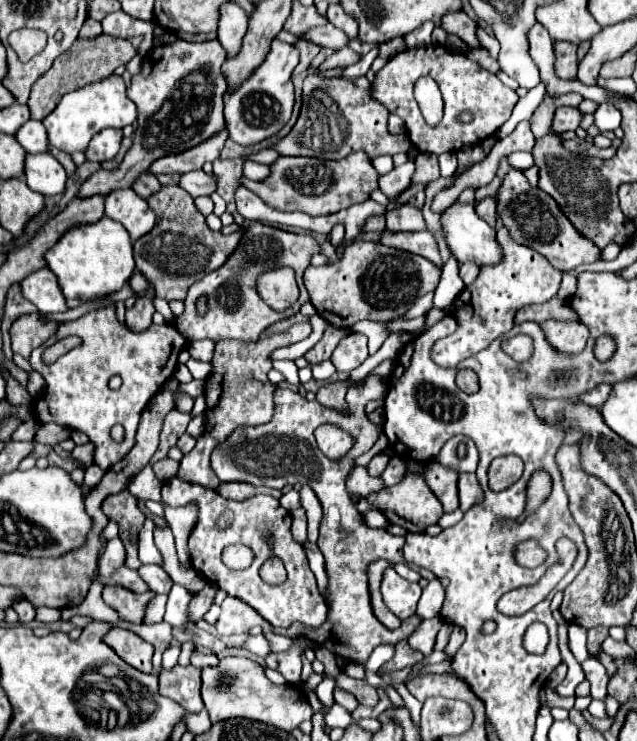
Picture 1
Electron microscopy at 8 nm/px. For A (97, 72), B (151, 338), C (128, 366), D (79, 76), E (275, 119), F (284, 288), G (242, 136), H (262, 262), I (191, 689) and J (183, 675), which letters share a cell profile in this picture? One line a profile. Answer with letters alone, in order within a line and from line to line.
A D
B C
E G
F
H
I J

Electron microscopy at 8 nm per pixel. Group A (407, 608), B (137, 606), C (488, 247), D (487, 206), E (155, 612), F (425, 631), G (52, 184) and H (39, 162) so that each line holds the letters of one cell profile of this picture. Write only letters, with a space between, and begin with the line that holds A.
A
B
C
D
E
F
G H

